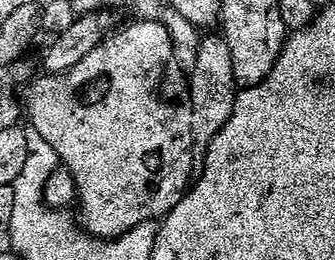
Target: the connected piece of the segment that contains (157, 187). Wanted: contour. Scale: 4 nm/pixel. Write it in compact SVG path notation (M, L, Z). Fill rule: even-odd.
M158 18L138 20L135 24L128 25L127 28L120 28L111 31L106 39L99 42L92 50L88 50L88 54L84 54L84 58L80 58L80 62L76 62L76 66L72 66L68 71L42 74L42 77L39 78L38 76L31 79L28 84L28 90L30 90L29 127L34 128L36 134L40 134L40 138L44 138L44 142L48 142L48 146L52 146L54 155L60 161L61 167L67 168L72 174L77 203L82 203L81 223L84 225L85 231L95 238L120 236L138 224L148 224L165 217L166 213L171 212L178 205L180 198L186 195L187 187L192 180L190 167L193 164L195 167L196 164L196 158L194 162L196 152L194 149L194 131L192 130L190 86L187 77L180 71L170 32Z

